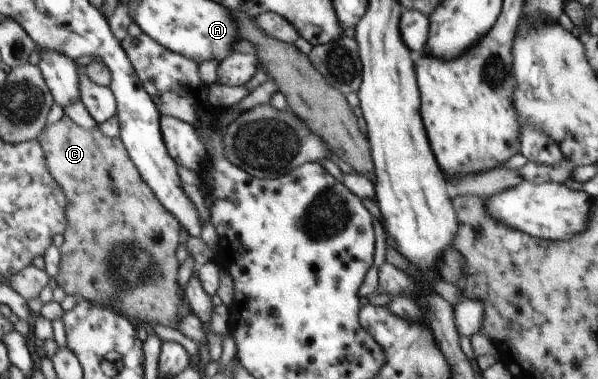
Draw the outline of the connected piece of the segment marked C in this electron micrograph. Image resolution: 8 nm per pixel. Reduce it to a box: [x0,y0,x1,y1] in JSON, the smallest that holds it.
[39,114,194,330]

